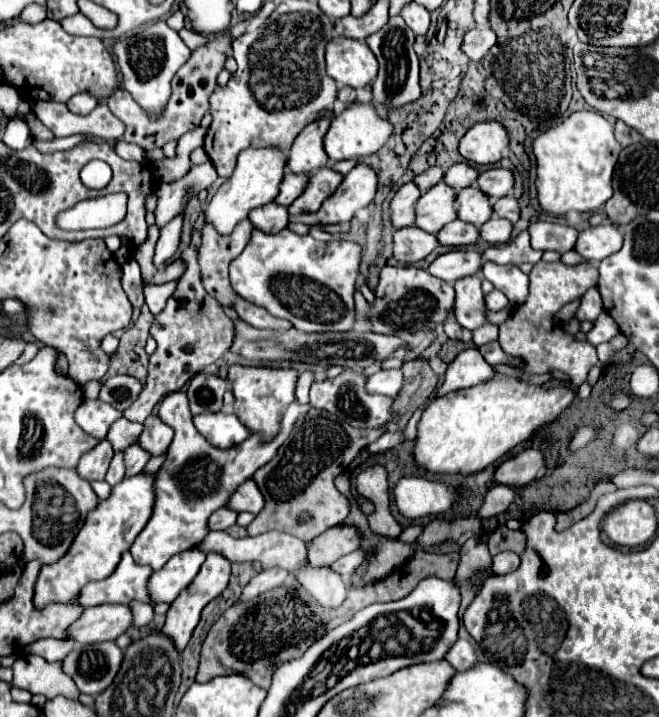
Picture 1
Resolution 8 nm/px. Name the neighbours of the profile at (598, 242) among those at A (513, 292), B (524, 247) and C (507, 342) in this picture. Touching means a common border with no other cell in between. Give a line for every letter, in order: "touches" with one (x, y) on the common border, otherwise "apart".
A: apart
B: apart
C: touches (590, 260)

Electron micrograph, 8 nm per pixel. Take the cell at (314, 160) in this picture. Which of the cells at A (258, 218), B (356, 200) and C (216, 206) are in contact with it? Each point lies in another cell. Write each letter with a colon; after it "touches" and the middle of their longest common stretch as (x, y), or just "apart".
A: apart
B: apart
C: touches (285, 161)

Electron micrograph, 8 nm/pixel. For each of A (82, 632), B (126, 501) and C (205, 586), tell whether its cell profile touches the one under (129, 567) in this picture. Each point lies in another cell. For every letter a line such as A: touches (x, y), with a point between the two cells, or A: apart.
A: touches (105, 603)
B: touches (102, 578)
C: apart

